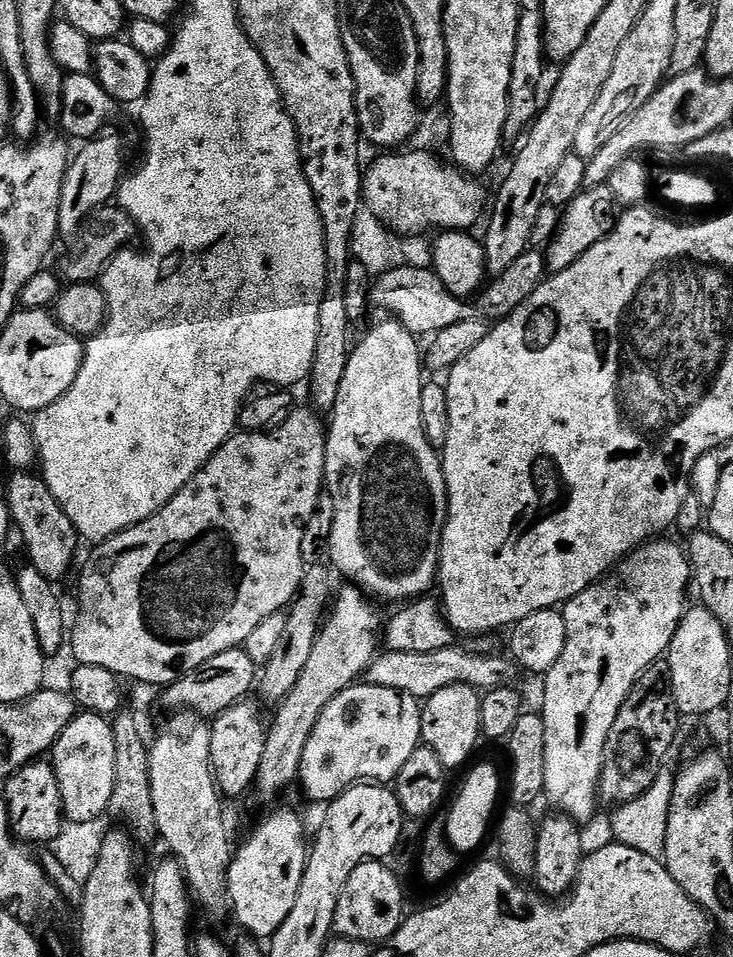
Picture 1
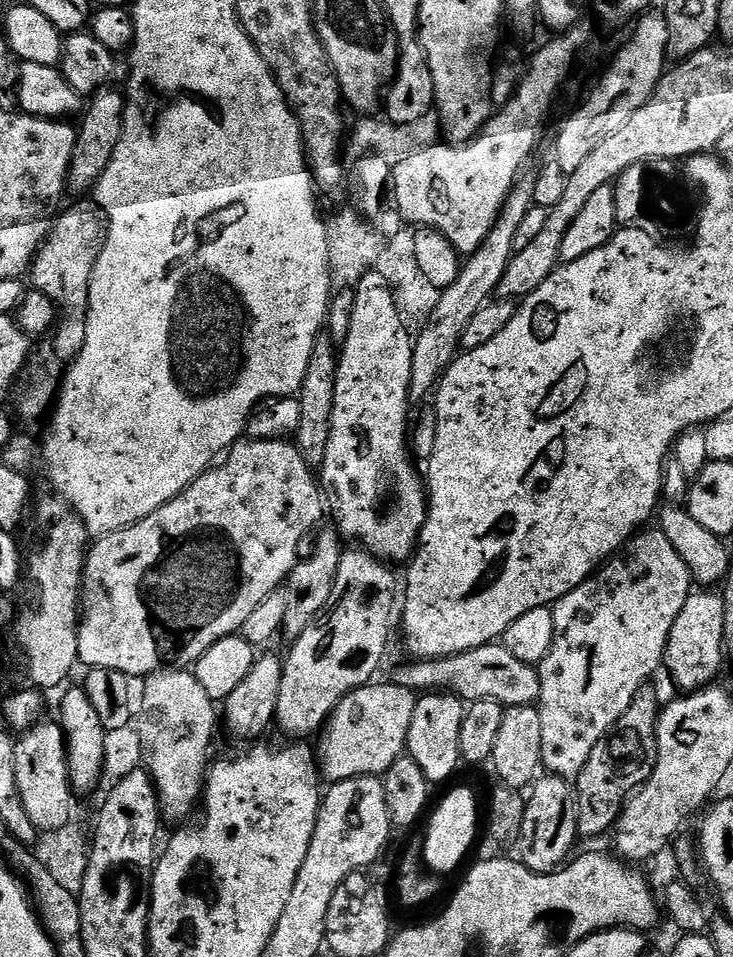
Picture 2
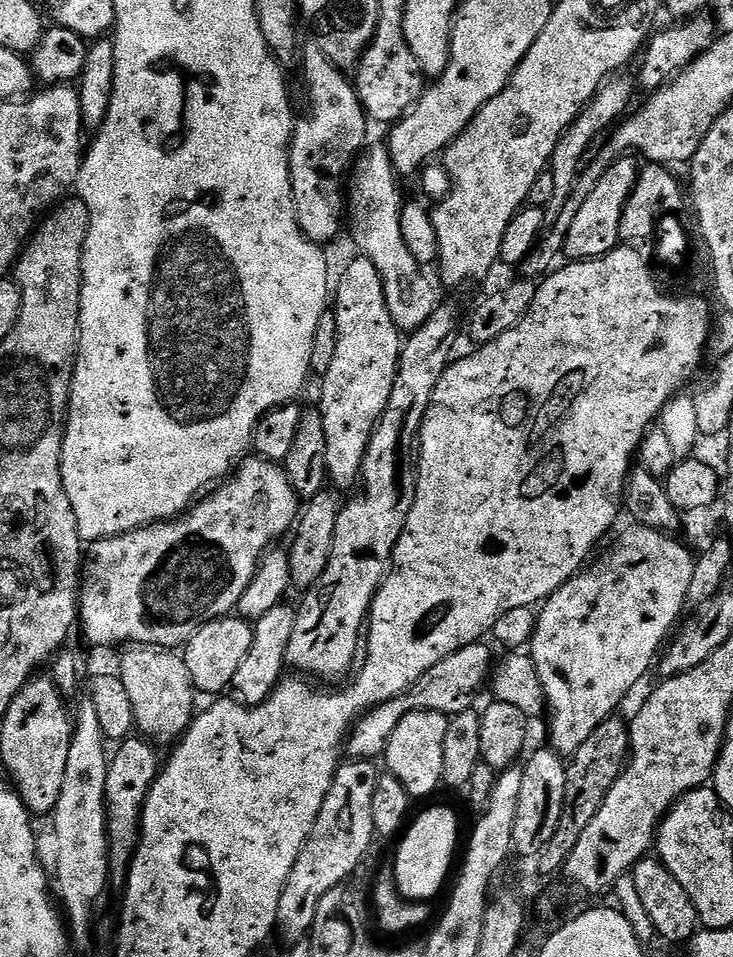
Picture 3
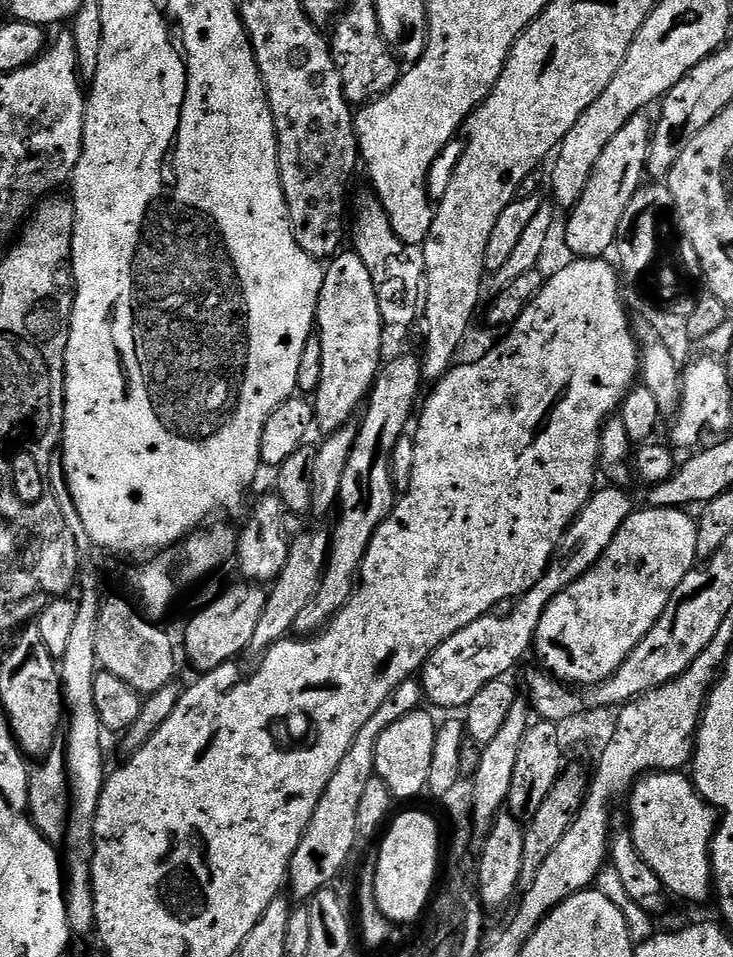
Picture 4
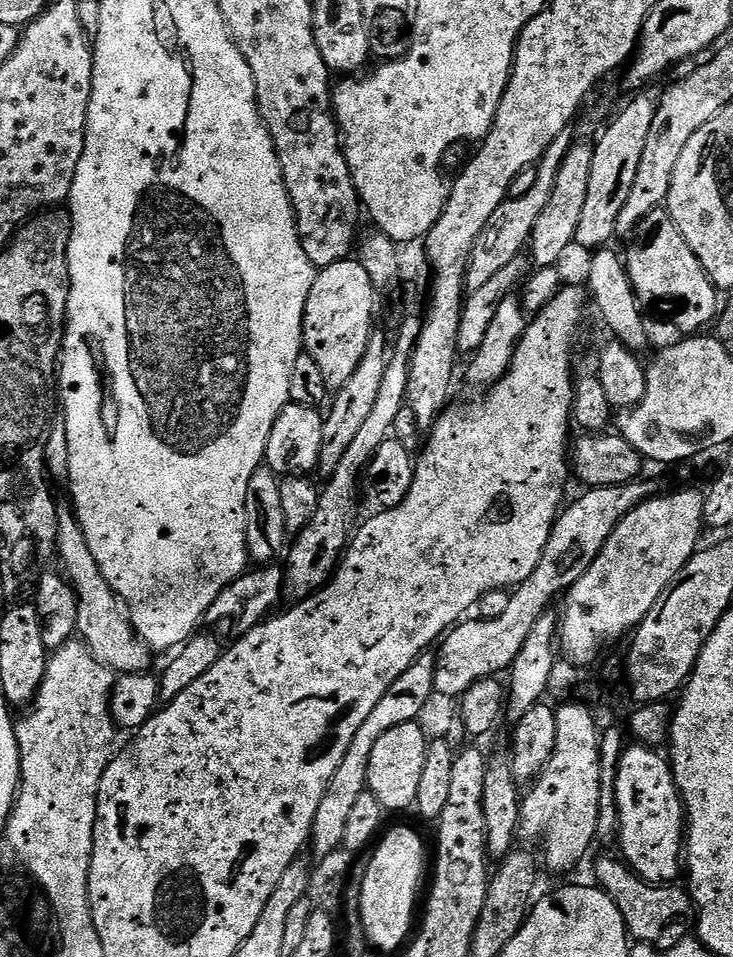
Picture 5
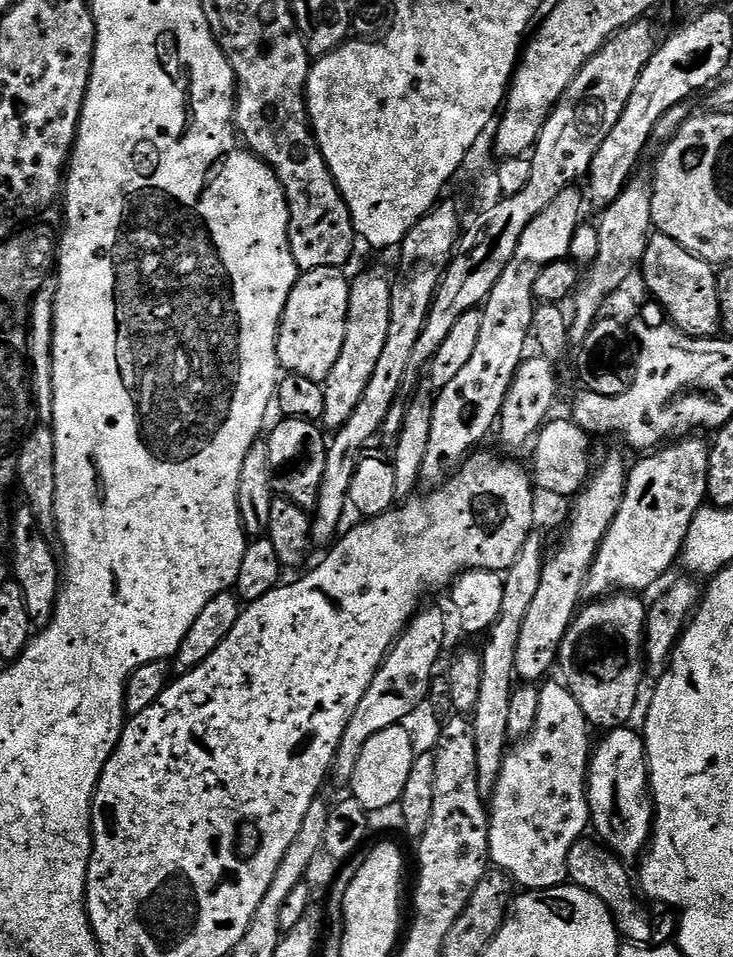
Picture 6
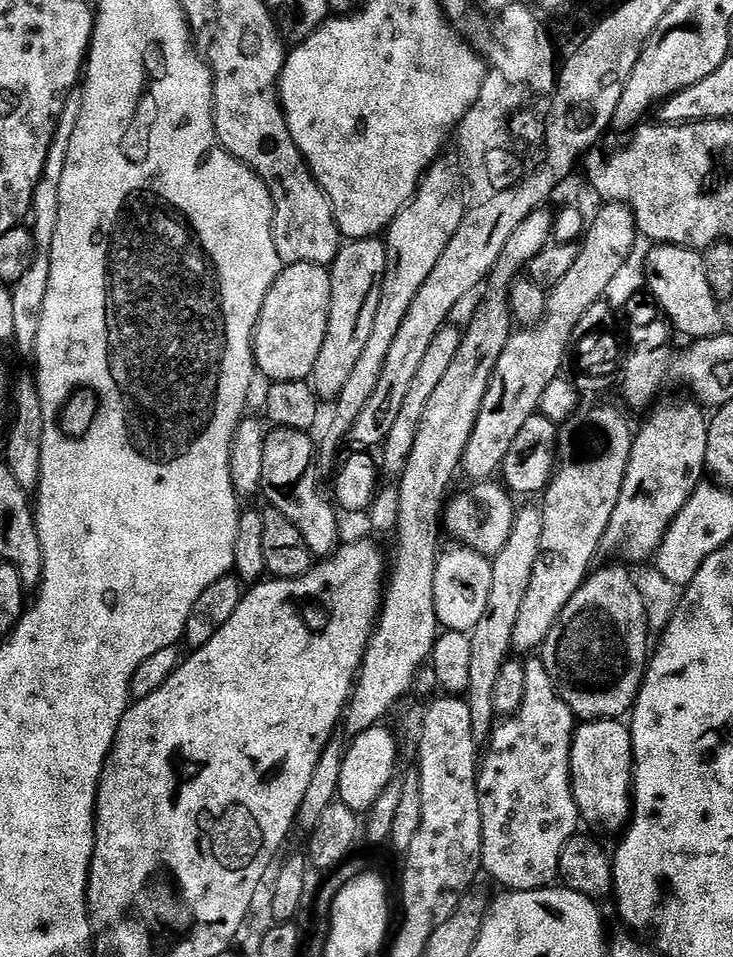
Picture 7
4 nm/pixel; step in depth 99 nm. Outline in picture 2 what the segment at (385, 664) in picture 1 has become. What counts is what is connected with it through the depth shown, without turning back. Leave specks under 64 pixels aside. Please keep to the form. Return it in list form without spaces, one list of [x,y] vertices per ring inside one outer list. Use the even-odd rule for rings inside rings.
[[[493,642],[471,648],[453,656],[416,658],[413,664],[404,664],[392,672],[391,679],[398,686],[406,686],[411,692],[428,694],[433,690],[447,690],[465,702],[493,700],[505,708],[535,705],[540,699],[540,674],[533,665],[519,661],[510,654],[503,643]]]

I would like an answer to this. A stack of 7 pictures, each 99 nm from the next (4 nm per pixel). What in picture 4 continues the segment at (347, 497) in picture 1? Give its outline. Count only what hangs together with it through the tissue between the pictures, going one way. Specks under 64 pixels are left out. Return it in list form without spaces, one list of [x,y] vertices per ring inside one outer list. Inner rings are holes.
[[[341,251],[327,265],[324,285],[320,291],[318,306],[316,307],[316,328],[322,346],[322,376],[321,384],[317,386],[314,393],[315,427],[321,428],[321,433],[331,434],[349,423],[356,411],[356,415],[361,411],[362,405],[368,399],[368,393],[372,390],[372,385],[376,383],[376,378],[380,375],[382,361],[385,359],[385,325],[382,314],[379,312],[374,278],[356,251]]]

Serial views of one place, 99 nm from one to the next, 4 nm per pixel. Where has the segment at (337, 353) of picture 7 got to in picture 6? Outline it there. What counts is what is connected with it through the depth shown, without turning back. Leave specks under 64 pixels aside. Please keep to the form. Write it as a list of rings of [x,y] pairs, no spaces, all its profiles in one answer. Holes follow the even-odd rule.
[[[368,268],[357,280],[351,281],[348,289],[348,321],[346,338],[334,370],[323,381],[325,408],[322,424],[325,429],[339,430],[355,412],[363,392],[375,372],[382,348],[386,344],[387,328],[391,320],[391,296],[393,285],[388,285],[388,276],[380,268]]]

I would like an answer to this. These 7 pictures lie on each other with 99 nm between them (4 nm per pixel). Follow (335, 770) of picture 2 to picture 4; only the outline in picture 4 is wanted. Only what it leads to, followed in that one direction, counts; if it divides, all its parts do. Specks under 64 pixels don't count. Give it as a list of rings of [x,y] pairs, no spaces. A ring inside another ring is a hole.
[[[613,486],[593,491],[591,499],[584,507],[571,528],[565,533],[556,554],[548,565],[547,571],[537,584],[515,601],[513,613],[498,617],[489,614],[470,622],[458,634],[446,638],[438,650],[429,654],[422,669],[422,687],[427,703],[437,704],[440,708],[467,709],[468,703],[478,695],[478,690],[490,682],[507,677],[508,671],[534,648],[538,624],[551,600],[566,586],[570,586],[582,574],[586,574],[602,558],[606,546],[618,534],[622,522],[630,518],[634,511],[632,500],[625,489]]]

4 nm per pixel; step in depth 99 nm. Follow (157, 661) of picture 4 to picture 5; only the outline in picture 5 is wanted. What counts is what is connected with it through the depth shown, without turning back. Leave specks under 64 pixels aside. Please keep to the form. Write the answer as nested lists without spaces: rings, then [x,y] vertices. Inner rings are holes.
[[[62,504],[57,507],[56,514],[59,522],[58,558],[64,564],[63,571],[76,592],[78,602],[76,632],[82,637],[83,643],[88,645],[92,656],[111,668],[113,673],[148,672],[154,659],[153,653],[137,636],[136,627],[132,624],[132,609],[127,601],[113,591],[100,567],[94,562],[85,534],[76,520],[75,511],[71,505]]]

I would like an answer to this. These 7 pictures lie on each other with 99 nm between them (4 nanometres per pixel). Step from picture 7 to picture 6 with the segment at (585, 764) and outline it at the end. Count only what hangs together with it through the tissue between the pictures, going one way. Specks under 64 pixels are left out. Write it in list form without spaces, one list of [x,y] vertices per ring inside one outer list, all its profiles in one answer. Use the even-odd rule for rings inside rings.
[[[625,726],[605,731],[600,745],[591,749],[588,761],[588,815],[591,827],[594,832],[596,828],[595,835],[624,862],[635,861],[647,849],[654,819],[648,782],[648,755],[643,735],[633,728]]]

